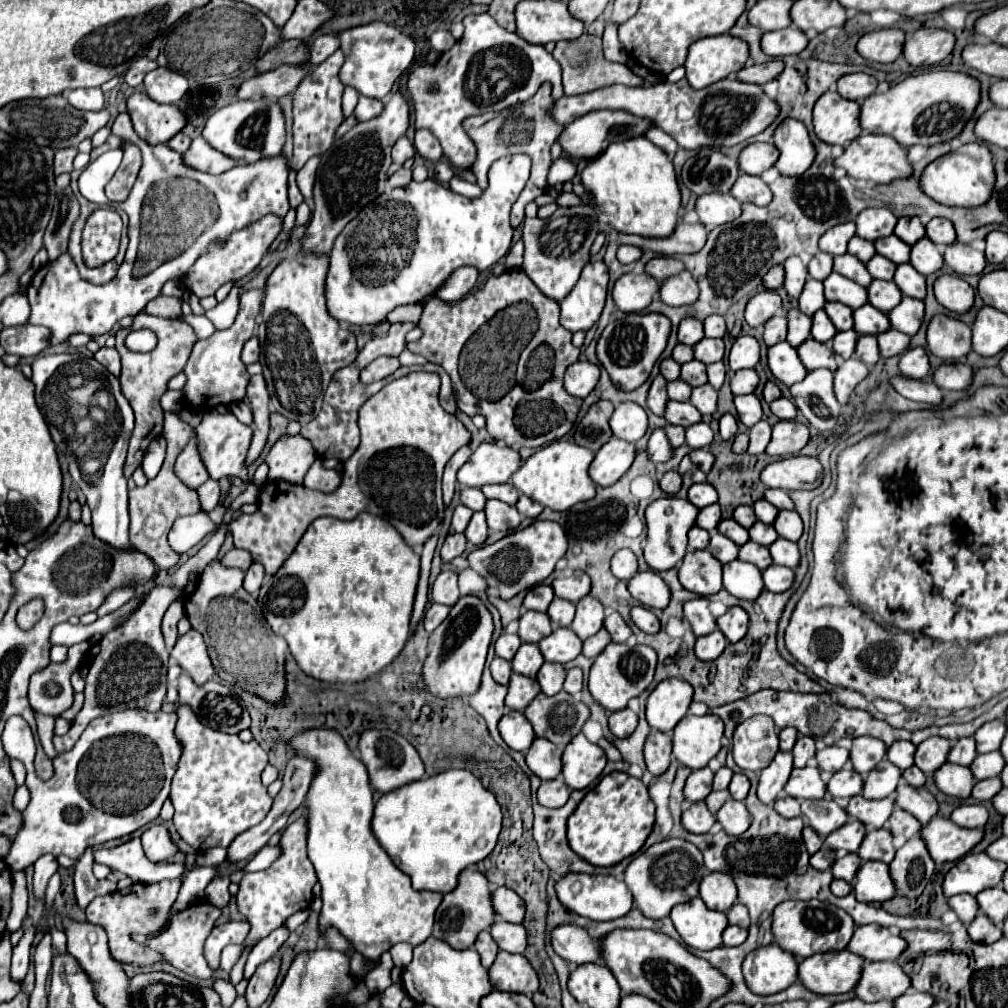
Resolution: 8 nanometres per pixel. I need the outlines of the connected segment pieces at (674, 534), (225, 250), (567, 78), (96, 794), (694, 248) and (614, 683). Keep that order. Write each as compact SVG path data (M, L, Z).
M674 496L658 498L646 508L648 536L646 536L646 542L644 542L644 558L654 572L670 570L678 562L682 562L682 558L686 554L686 546L688 546L686 534L694 526L696 516L698 516L698 508L692 502L682 500L682 498L674 498Z
M268 214L268 216L260 218L258 222L252 222L250 226L234 232L226 240L224 246L212 246L210 252L200 256L196 260L196 264L188 270L188 274L186 274L186 288L192 290L198 298L202 298L202 296L212 296L222 284L246 276L248 272L252 272L260 264L260 260L264 258L268 246L280 234L280 228L282 228L282 220L278 216L274 216L274 214Z
M582 34L580 38L568 42L568 40L560 40L552 52L552 56L560 62L562 66L562 84L568 96L574 94L584 94L588 90L596 90L596 88L604 88L610 84L626 84L626 86L642 86L642 78L638 78L636 74L630 72L628 66L624 64L614 64L608 62L602 54L602 38L600 36L592 36L592 34Z
M124 710L100 716L88 724L70 752L54 760L54 778L40 780L34 774L34 736L20 716L6 722L2 742L10 759L22 760L28 776L30 804L22 812L22 826L6 856L12 872L32 866L42 854L68 856L78 860L88 846L100 846L108 840L132 834L152 822L170 794L180 744L174 736L176 714Z
M678 224L674 234L668 238L636 238L636 234L620 234L620 244L634 244L638 248L652 250L660 256L692 254L698 252L706 242L708 230L702 224Z
M608 644L604 652L594 660L590 668L590 678L588 678L588 688L594 700L606 708L606 710L622 710L626 708L628 700L634 696L640 696L654 680L654 672L658 666L656 652L650 646L634 646L630 648L628 644Z

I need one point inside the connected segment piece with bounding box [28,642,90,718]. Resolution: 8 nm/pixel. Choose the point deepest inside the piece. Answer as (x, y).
(50, 693)

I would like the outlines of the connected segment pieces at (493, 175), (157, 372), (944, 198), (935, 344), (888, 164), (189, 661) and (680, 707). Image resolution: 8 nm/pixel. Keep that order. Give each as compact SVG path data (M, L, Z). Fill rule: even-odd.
M514 154L492 164L488 172L488 188L480 198L464 198L448 190L448 186L428 178L424 182L410 182L408 186L392 188L376 198L376 202L364 206L364 210L360 210L360 214L338 234L330 252L330 270L326 278L330 316L356 326L376 326L386 320L396 306L424 302L428 296L434 296L454 270L462 266L486 270L496 264L510 248L514 230L508 216L512 204L524 190L528 176L530 158Z
M140 312L138 316L134 316L134 322L128 330L118 330L116 332L116 350L122 356L122 370L120 370L120 384L122 384L122 392L126 396L126 400L130 402L134 414L136 414L136 422L138 428L134 428L132 438L130 438L130 448L128 448L128 456L126 456L126 464L124 464L124 476L132 478L134 470L140 466L142 456L148 448L148 444L162 432L164 426L164 410L160 408L160 396L166 392L166 382L174 376L180 374L186 366L186 360L190 356L190 350L196 342L194 330L190 324L186 324L184 320L168 320L168 318L158 318L158 316L150 316L146 312ZM148 328L158 336L158 346L152 352L134 352L128 350L124 344L124 338L134 332L134 330L142 330Z
M964 144L958 150L952 150L934 162L930 162L920 176L920 190L928 194L928 198L944 204L944 206L962 206L974 208L984 204L994 188L994 162L988 146L984 144Z
M944 314L932 316L926 328L928 348L942 360L950 360L950 362L964 358L972 350L970 336L972 332L968 324Z
M860 134L860 138L854 138L834 160L836 168L844 168L850 178L858 180L868 180L874 184L888 184L896 178L906 178L912 174L912 166L906 160L906 148L894 142L894 138L884 136L884 134Z
M190 630L188 634L180 636L170 656L186 674L192 676L196 684L204 684L214 676L214 666L210 662L204 638L196 630Z
M680 678L660 682L646 702L646 720L660 732L670 732L686 716L692 702L692 686Z

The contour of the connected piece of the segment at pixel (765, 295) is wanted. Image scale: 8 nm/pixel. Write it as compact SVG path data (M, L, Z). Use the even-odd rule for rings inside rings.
M764 290L748 300L744 316L746 316L746 322L756 328L756 326L762 326L774 314L778 314L780 310L782 310L780 294L772 290Z

